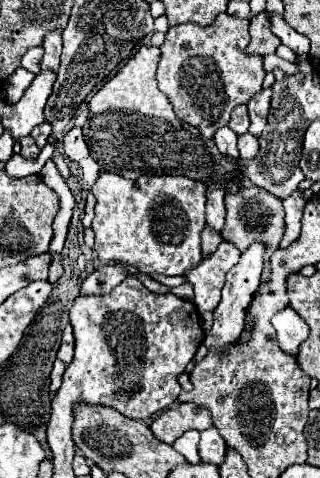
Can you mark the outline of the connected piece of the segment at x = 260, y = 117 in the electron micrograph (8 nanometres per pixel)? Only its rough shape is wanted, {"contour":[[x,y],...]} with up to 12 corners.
{"contour":[[271,87],[247,103],[249,133],[259,137],[267,125]]}

